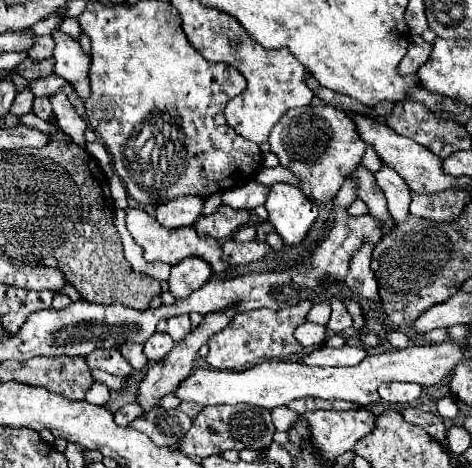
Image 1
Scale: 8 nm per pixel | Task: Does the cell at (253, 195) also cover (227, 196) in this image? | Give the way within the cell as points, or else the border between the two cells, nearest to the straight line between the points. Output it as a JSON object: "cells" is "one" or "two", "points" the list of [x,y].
{"cells":"one","points":[[252,193]]}

